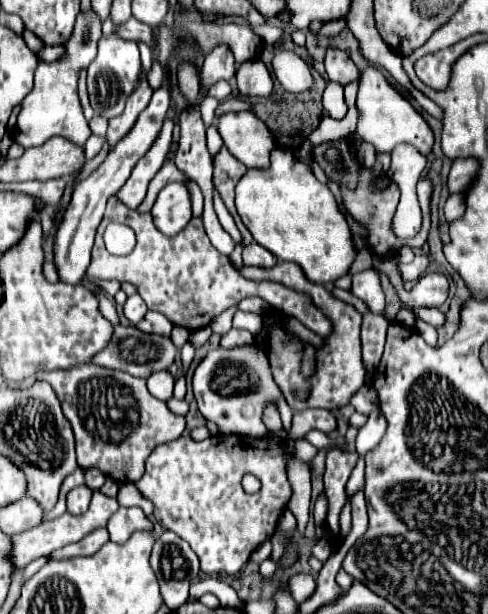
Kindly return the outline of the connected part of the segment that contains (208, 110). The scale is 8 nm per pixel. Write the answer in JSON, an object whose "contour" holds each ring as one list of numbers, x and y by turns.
{"contour":[[212,97,204,99,200,111,202,111,202,119,204,119,204,125,206,125,206,127,212,125,212,121,214,121,214,109,218,107,218,103,220,103,220,101,216,101,216,99,212,99]]}

